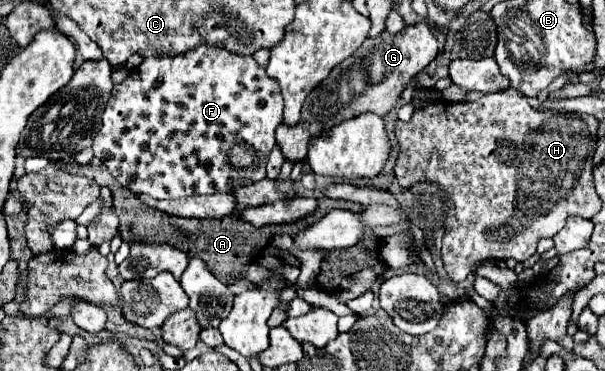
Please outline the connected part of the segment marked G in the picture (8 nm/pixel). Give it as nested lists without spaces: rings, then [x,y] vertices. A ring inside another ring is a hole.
[[[415,23],[405,25],[399,35],[383,33],[375,39],[365,39],[363,45],[347,57],[343,63],[339,63],[325,81],[321,81],[305,99],[301,121],[293,127],[281,123],[277,127],[277,145],[283,151],[283,155],[291,161],[303,161],[307,157],[307,147],[311,141],[311,135],[317,135],[349,117],[361,115],[365,111],[377,113],[383,117],[389,109],[395,107],[403,87],[415,77],[421,69],[425,69],[439,51],[439,43],[435,33],[427,23]]]

